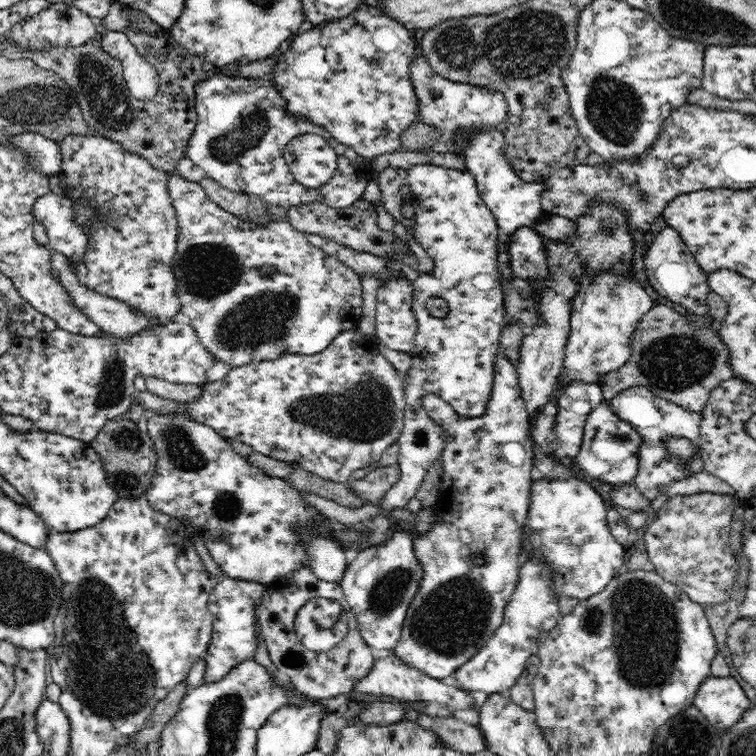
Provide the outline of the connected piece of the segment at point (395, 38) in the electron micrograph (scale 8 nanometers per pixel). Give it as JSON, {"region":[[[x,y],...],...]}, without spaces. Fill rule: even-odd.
{"region":[[[365,2],[354,9],[352,13],[349,13],[348,16],[324,21],[320,25],[314,25],[311,29],[294,36],[292,41],[284,47],[282,54],[277,57],[279,58],[277,64],[274,66],[273,72],[268,74],[268,78],[270,78],[273,90],[276,90],[277,94],[280,94],[287,103],[284,106],[286,115],[324,127],[324,130],[330,132],[339,143],[352,147],[356,154],[368,160],[378,158],[380,155],[388,154],[388,152],[403,150],[400,134],[419,120],[419,103],[410,77],[410,68],[415,62],[414,58],[416,58],[416,44],[410,38],[407,27],[402,25],[400,21],[390,16],[384,16],[377,6]]]}

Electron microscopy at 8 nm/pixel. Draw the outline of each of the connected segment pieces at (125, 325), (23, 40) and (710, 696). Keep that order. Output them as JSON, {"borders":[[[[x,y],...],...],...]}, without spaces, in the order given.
{"borders":[[[[51,250],[50,265],[52,266],[52,274],[56,272],[56,276],[60,276],[59,281],[62,283],[64,289],[68,291],[68,298],[73,306],[80,309],[90,321],[102,328],[104,333],[120,340],[132,340],[136,333],[139,333],[142,329],[147,327],[146,319],[138,317],[126,303],[122,303],[118,299],[101,295],[88,287],[81,286],[80,281],[77,279],[77,275],[74,274],[74,270],[68,268],[68,264],[70,263],[71,261],[66,258],[64,254]]],[[[63,1],[49,4],[49,7],[38,12],[36,16],[25,17],[17,21],[5,36],[8,45],[20,49],[20,53],[39,53],[55,48],[80,47],[96,37],[96,25],[92,17],[82,12],[72,3],[64,4]]],[[[709,676],[698,688],[694,705],[719,734],[740,722],[750,702],[734,677]]]]}

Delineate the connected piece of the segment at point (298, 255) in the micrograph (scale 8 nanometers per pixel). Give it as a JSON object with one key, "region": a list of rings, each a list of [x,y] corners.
{"region":[[[175,172],[168,174],[169,191],[173,197],[175,211],[178,216],[179,233],[177,236],[177,252],[172,260],[172,270],[177,282],[177,292],[181,309],[188,318],[190,325],[195,328],[201,343],[212,353],[215,362],[222,362],[231,367],[242,367],[248,364],[276,360],[280,356],[316,355],[326,350],[327,346],[335,339],[335,336],[344,331],[355,330],[359,326],[363,309],[363,285],[360,276],[348,265],[342,264],[335,256],[330,256],[321,248],[312,246],[308,241],[307,233],[300,232],[290,223],[275,220],[270,226],[256,226],[256,223],[244,222],[244,219],[226,212],[205,193],[198,182],[192,182],[181,178]]]}

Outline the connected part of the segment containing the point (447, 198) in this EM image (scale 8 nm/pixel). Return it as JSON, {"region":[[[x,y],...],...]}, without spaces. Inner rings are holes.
{"region":[[[416,164],[411,166],[407,170],[407,177],[405,178],[405,185],[409,186],[409,200],[408,202],[414,208],[414,218],[415,218],[415,227],[413,228],[413,236],[415,240],[418,241],[418,244],[426,250],[428,256],[434,261],[434,267],[431,273],[422,273],[420,274],[415,281],[413,282],[413,312],[416,314],[416,319],[418,320],[418,331],[415,334],[415,350],[410,353],[412,357],[412,366],[407,370],[405,374],[404,381],[404,394],[405,394],[405,408],[404,408],[404,418],[403,418],[403,428],[400,436],[397,438],[396,443],[399,446],[399,457],[397,464],[400,469],[400,476],[398,482],[388,489],[388,492],[384,494],[382,500],[376,504],[384,512],[400,510],[405,508],[408,504],[408,501],[411,498],[416,496],[428,468],[440,459],[441,450],[444,448],[445,436],[441,432],[441,428],[436,426],[436,423],[432,422],[432,419],[428,418],[428,415],[425,414],[423,404],[423,398],[426,395],[436,395],[439,396],[442,400],[445,400],[448,404],[451,404],[451,407],[455,409],[456,412],[462,414],[463,416],[476,417],[482,416],[487,408],[489,397],[492,394],[492,388],[494,384],[494,362],[496,362],[496,356],[499,352],[500,344],[500,334],[504,330],[504,326],[509,324],[511,321],[508,319],[507,312],[504,308],[504,294],[501,292],[501,272],[499,271],[499,225],[496,222],[495,216],[492,214],[491,209],[487,207],[487,204],[484,202],[483,197],[480,196],[478,186],[476,185],[476,178],[472,177],[467,171],[452,170],[452,168],[445,168],[442,166],[435,166],[432,164]],[[438,296],[438,298],[444,298],[448,303],[448,308],[450,310],[449,314],[442,319],[434,318],[426,310],[426,300],[428,298]]]}

